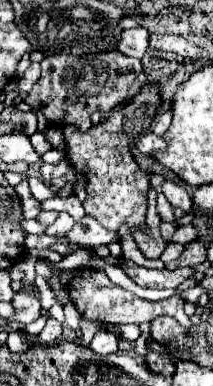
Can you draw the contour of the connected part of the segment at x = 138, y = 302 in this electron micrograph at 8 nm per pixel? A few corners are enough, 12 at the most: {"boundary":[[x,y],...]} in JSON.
{"boundary":[[76,271],[68,289],[88,321],[148,323],[158,315],[190,327],[184,301],[146,301],[102,271]]}

